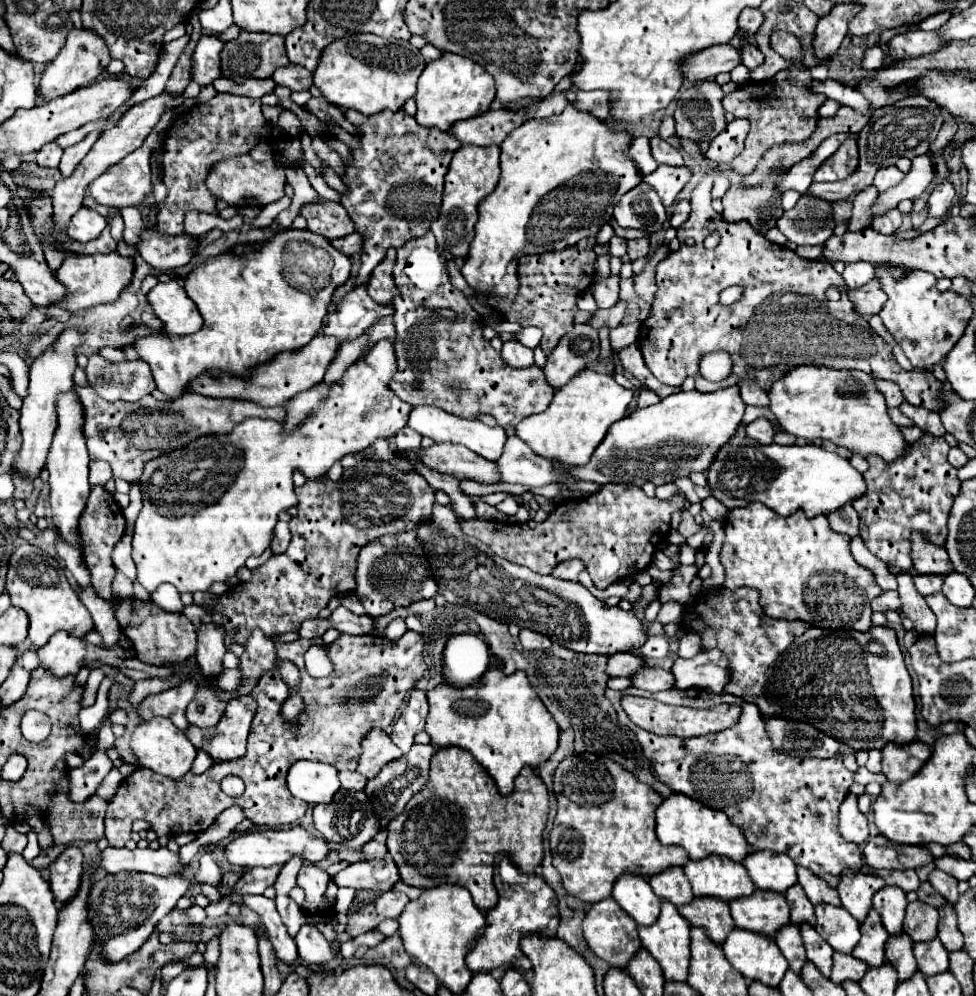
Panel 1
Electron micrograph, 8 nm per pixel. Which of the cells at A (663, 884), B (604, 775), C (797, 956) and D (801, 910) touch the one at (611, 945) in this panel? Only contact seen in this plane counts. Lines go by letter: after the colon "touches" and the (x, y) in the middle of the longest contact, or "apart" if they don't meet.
A: apart
B: touches (600, 901)
C: apart
D: apart

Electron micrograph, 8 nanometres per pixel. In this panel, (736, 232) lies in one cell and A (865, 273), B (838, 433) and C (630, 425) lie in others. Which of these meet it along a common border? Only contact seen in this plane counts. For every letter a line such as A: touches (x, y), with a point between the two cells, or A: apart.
A: touches (845, 281)
B: touches (777, 379)
C: touches (715, 390)

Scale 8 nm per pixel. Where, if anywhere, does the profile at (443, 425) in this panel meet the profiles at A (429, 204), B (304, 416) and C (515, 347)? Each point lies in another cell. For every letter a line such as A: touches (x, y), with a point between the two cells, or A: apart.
A: apart
B: touches (409, 415)
C: apart

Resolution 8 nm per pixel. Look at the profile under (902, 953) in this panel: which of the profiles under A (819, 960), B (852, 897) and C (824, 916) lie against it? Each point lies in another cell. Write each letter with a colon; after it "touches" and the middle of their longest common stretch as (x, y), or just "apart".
A: apart
B: apart
C: apart

